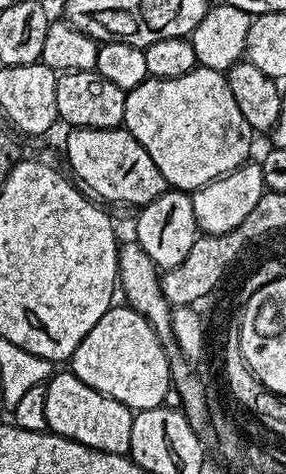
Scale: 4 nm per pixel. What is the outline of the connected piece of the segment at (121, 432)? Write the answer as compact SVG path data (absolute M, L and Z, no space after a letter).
M71 372L54 373L45 386L45 391L47 424L52 433L75 440L92 450L128 455L131 444L131 420L134 416L134 411L128 406L83 384L83 380L79 380Z

